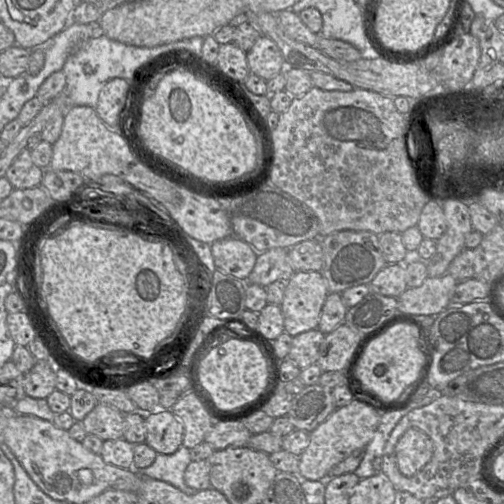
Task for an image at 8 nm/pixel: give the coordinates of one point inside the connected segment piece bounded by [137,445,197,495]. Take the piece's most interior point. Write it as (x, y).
(170, 468)

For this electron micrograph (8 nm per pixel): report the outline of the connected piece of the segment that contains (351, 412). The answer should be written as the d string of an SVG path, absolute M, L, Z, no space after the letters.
M351 400L345 406L336 408L329 417L309 433L309 443L299 456L298 475L301 479L326 480L330 471L357 449L364 449L372 439L380 422L380 415L373 409Z

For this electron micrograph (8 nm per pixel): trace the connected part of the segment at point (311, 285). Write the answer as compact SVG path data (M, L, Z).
M296 271L286 281L284 297L279 305L284 332L294 337L317 329L329 293L327 281L320 271Z

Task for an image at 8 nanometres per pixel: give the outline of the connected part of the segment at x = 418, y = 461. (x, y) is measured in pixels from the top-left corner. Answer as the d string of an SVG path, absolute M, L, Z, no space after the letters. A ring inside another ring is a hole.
M409 428L396 443L395 456L400 473L412 477L431 460L433 442L422 430Z

